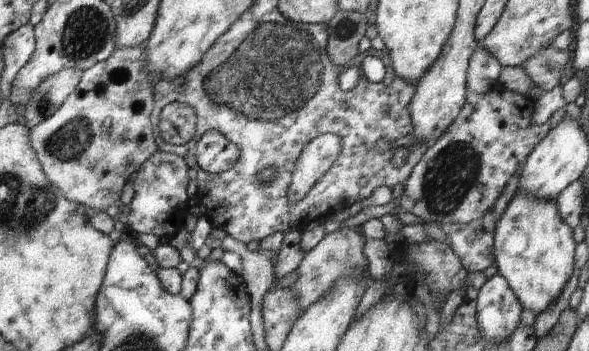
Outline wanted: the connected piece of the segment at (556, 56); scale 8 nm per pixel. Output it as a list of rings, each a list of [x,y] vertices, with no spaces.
[[[548,45],[540,49],[538,55],[528,57],[528,61],[522,63],[520,67],[536,87],[540,87],[542,91],[550,91],[552,87],[558,85],[560,73],[566,67],[570,67],[570,63],[572,63],[572,51],[560,51],[554,45]]]

